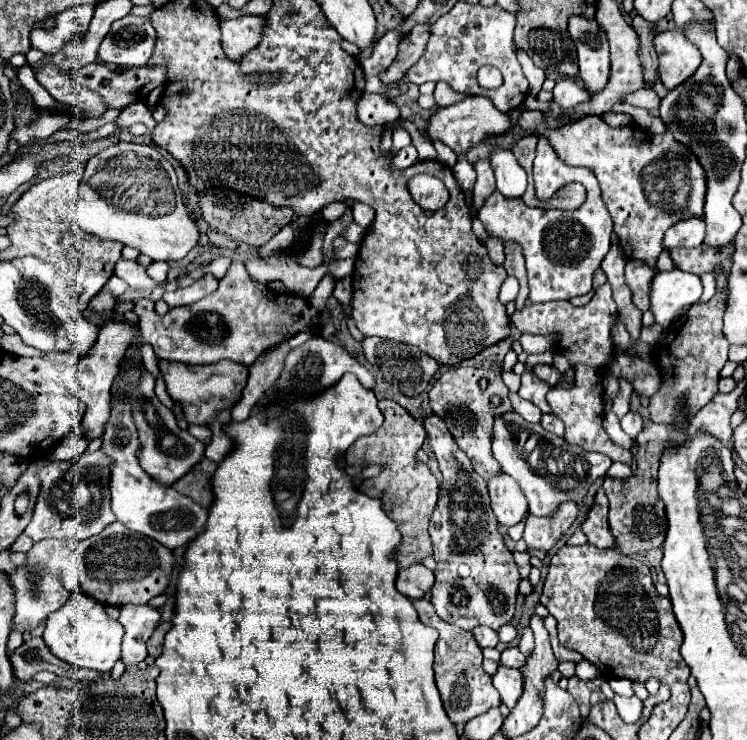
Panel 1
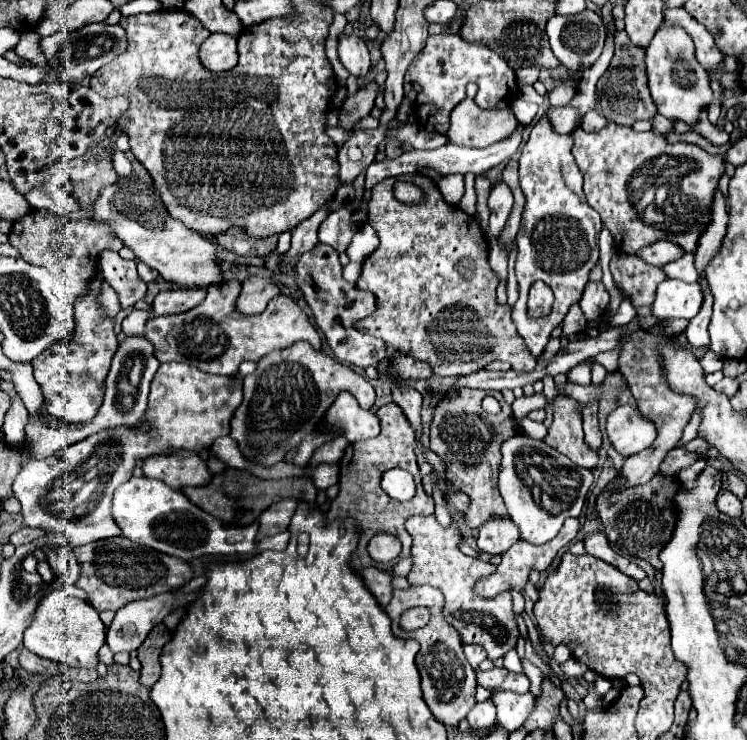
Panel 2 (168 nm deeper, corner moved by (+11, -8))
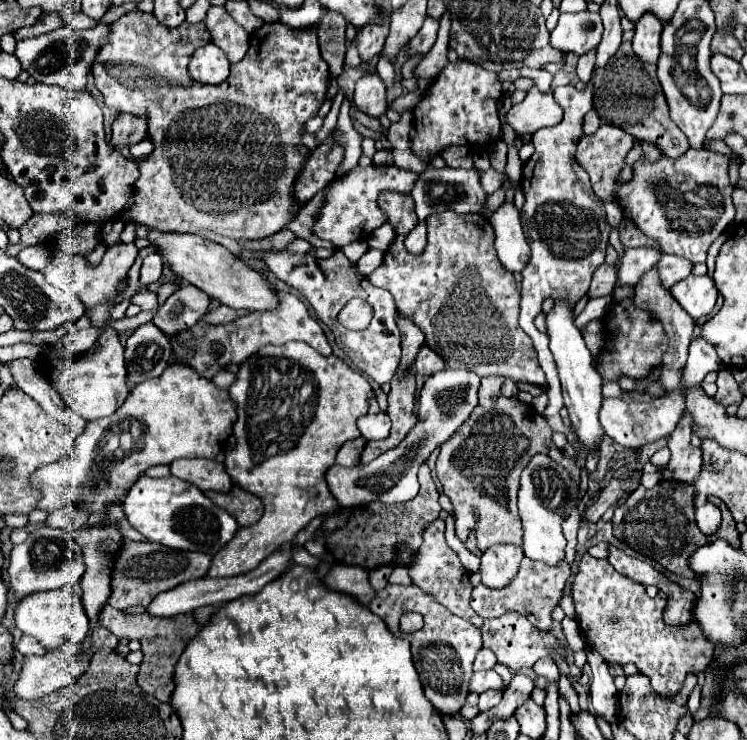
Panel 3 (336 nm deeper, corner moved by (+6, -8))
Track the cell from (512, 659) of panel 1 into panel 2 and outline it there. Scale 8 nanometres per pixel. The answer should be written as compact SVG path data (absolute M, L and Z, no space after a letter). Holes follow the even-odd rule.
M493 667L491 671L477 671L477 685L485 687L487 691L515 691L527 693L529 679L525 675L509 673L507 669Z

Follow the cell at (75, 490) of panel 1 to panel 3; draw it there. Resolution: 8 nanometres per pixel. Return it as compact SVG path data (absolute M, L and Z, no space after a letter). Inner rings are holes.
M170 363L160 377L136 385L134 393L128 395L128 399L122 403L122 407L116 409L116 413L86 423L86 433L82 433L82 437L76 439L74 451L70 455L64 455L60 461L48 463L30 475L30 485L42 495L38 501L38 509L52 513L54 509L82 503L82 509L86 509L88 513L104 513L102 525L114 523L122 537L130 541L146 541L124 519L120 499L126 493L126 489L140 477L140 473L144 473L152 465L170 465L174 459L180 457L214 459L222 451L226 439L232 435L232 425L236 417L236 405L234 401L230 401L228 389L220 389L210 379L198 377L198 373L188 365Z

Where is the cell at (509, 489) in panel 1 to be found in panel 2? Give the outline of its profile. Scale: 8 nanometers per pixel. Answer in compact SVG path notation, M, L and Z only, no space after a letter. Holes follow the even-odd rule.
M511 519L489 521L489 525L483 525L477 535L479 551L489 553L489 555L503 555L517 541L519 541L519 533Z

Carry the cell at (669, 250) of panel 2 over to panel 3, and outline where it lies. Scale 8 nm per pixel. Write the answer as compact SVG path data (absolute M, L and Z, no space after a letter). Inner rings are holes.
M650 247L626 249L626 253L622 257L620 271L618 271L618 283L636 285L638 279L644 273L648 273L658 263L660 257L662 257L660 249L650 249Z

